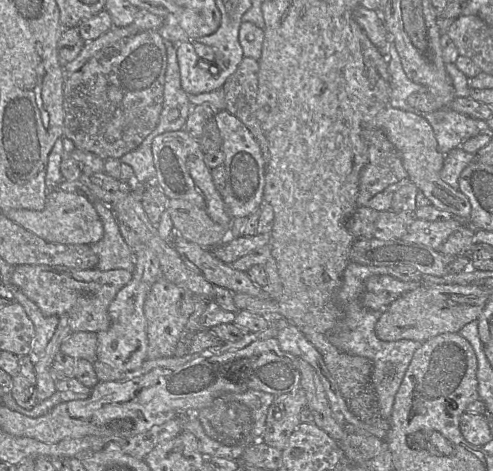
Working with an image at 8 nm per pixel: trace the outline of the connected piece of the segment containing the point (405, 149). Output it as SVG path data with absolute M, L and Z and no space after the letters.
M389 104L373 119L375 128L381 129L399 152L408 180L413 182L425 198L436 208L447 211L453 217L467 223L471 206L467 197L453 189L440 177L444 155L439 151L434 131L428 121L419 113L394 108Z

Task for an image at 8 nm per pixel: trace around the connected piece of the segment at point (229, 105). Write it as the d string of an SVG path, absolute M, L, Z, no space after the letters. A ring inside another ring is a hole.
M244 56L241 63L237 67L236 71L227 78L222 89L225 93L225 102L226 102L225 110L231 113L232 115L236 116L248 128L248 130L252 133L254 138L257 140L261 148L264 161L265 161L265 171L266 171L266 165L269 162L268 142L262 131L260 122L258 121L256 117L256 107L257 107L256 97L257 97L257 92L258 92L258 71L259 71L259 62L253 58Z

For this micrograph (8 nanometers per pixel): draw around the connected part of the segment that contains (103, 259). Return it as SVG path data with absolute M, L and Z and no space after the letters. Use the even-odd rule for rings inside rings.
M99 200L93 205L104 229L103 237L91 245L91 249L99 257L96 268L101 271L125 269L133 272L135 268L133 252L121 235L114 212Z

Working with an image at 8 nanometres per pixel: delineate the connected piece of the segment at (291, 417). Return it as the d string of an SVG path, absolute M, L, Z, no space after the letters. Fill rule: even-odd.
M302 388L278 395L268 408L265 431L261 441L282 451L292 432L300 424L300 411L307 406Z

